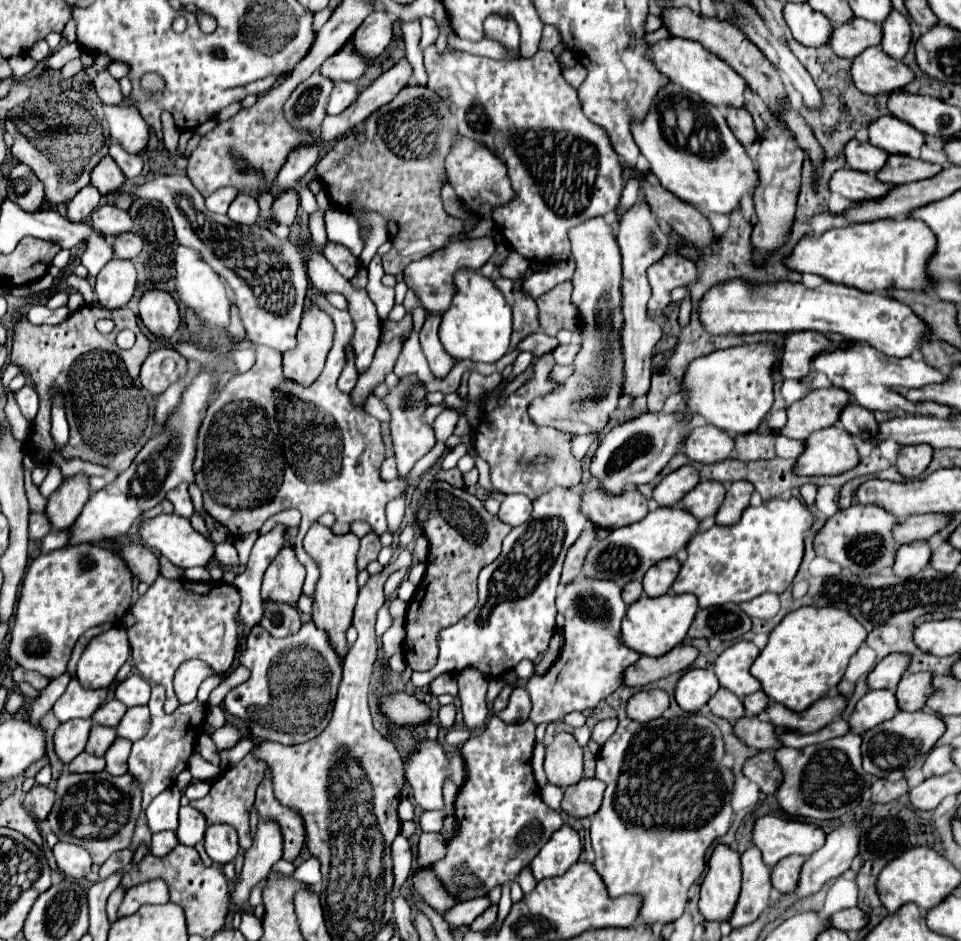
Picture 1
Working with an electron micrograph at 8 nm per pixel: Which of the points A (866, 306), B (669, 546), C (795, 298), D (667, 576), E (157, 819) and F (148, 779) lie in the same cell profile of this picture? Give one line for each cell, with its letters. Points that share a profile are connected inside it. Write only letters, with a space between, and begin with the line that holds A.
A C
B
D
E
F

